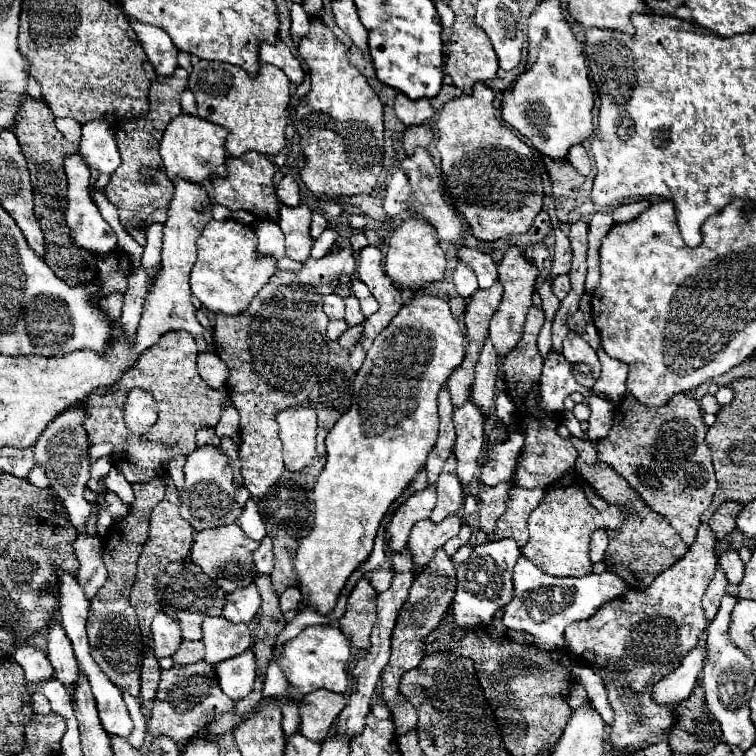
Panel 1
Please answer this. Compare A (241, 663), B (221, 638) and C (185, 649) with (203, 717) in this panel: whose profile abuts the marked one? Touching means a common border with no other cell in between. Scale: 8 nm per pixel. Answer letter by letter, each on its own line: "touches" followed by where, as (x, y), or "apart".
A: touches (221, 687)
B: touches (209, 662)
C: touches (189, 663)

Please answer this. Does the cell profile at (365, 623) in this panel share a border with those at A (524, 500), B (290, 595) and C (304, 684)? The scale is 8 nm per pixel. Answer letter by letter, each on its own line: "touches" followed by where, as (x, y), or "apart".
A: apart
B: apart
C: touches (346, 637)

